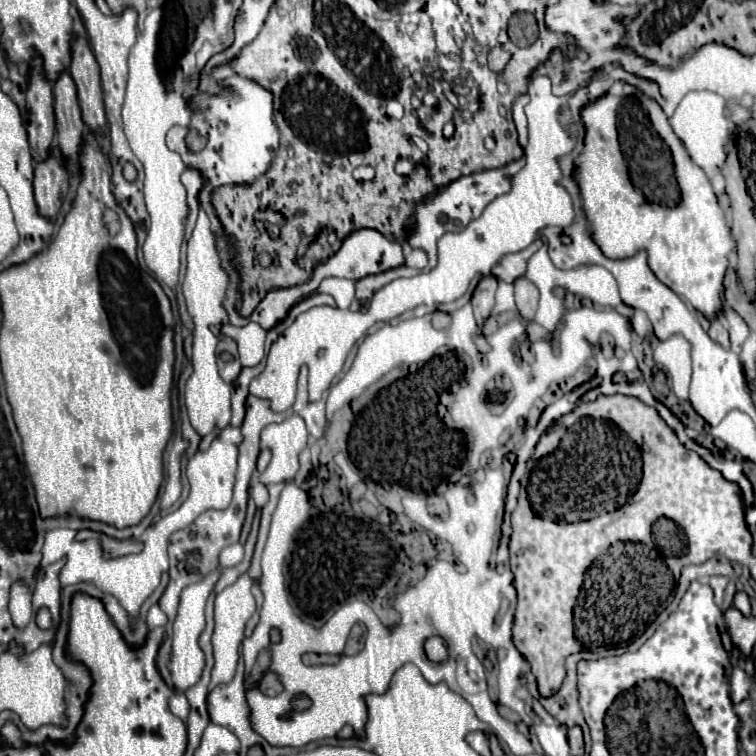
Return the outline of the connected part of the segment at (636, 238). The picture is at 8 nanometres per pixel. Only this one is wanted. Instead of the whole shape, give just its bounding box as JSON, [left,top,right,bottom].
[576,85,734,321]

